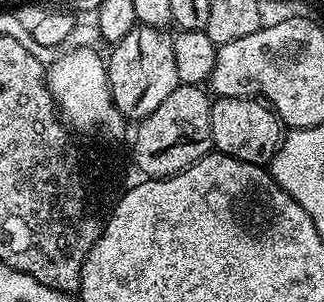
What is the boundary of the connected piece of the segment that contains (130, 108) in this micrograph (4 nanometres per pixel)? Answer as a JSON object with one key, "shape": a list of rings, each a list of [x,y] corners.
{"shape":[[[135,25],[121,41],[109,48],[106,72],[114,107],[122,114],[123,120],[141,121],[148,117],[148,113],[153,113],[172,94],[172,89],[178,87],[174,40],[166,34],[161,27]]]}

